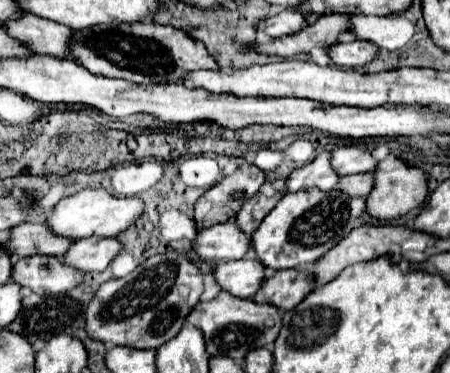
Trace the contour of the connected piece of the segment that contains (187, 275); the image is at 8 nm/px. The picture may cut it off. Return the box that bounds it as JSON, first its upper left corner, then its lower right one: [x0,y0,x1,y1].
[84,252,202,350]

